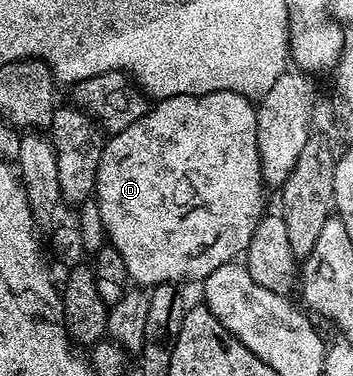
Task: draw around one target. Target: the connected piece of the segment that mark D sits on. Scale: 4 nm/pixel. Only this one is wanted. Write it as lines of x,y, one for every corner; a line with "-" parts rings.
216,91
208,95
176,95
175,97
163,97
157,103
151,104
142,117
136,118
130,126
125,127
119,133
113,134
103,144
102,158
96,171
96,183
93,196
100,209
100,219
104,221
104,231
108,245
115,248
124,259
126,276
135,286
153,287
156,285
169,285
178,281
201,282
216,267
229,265
237,255
245,254
249,247
249,241
257,229
258,222
264,216
262,209
262,168
260,167
260,155
256,143
256,105
251,98
244,95
236,95
232,91

